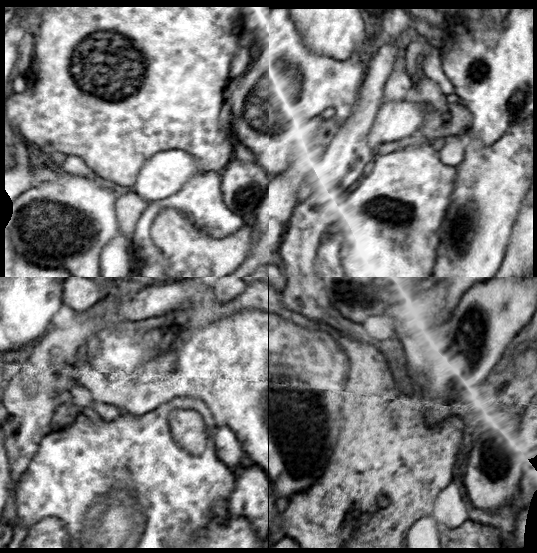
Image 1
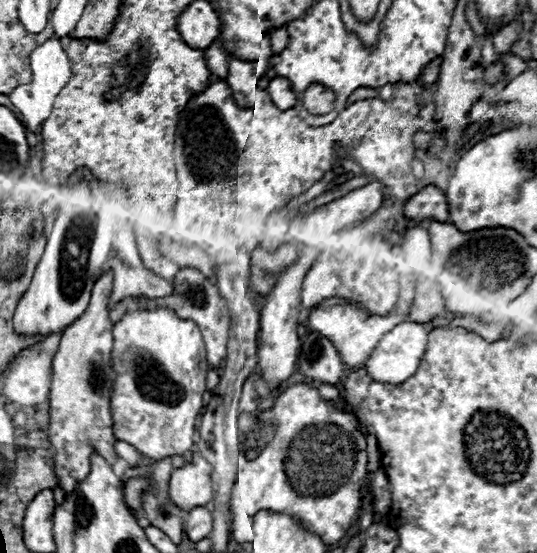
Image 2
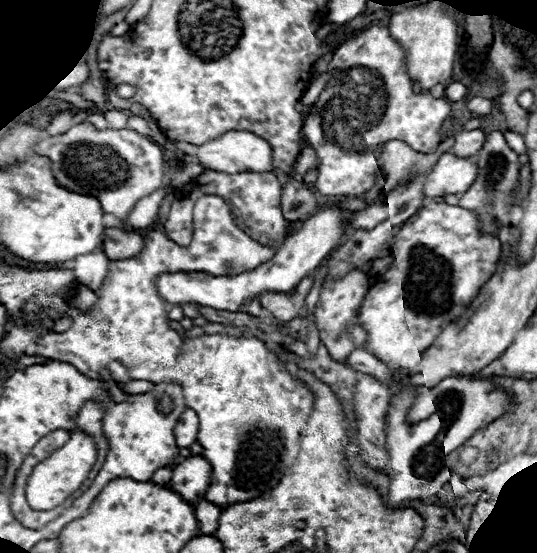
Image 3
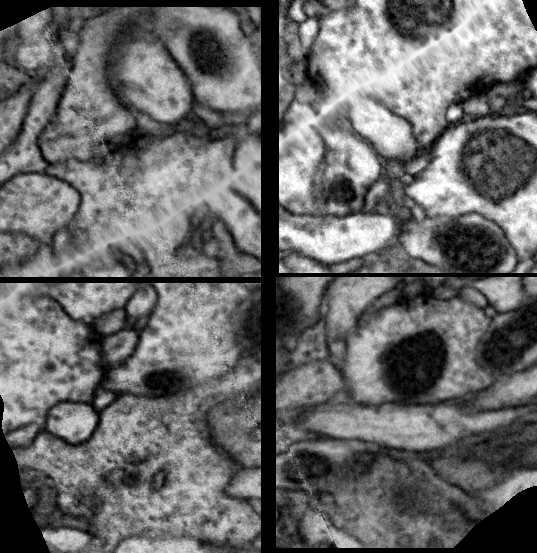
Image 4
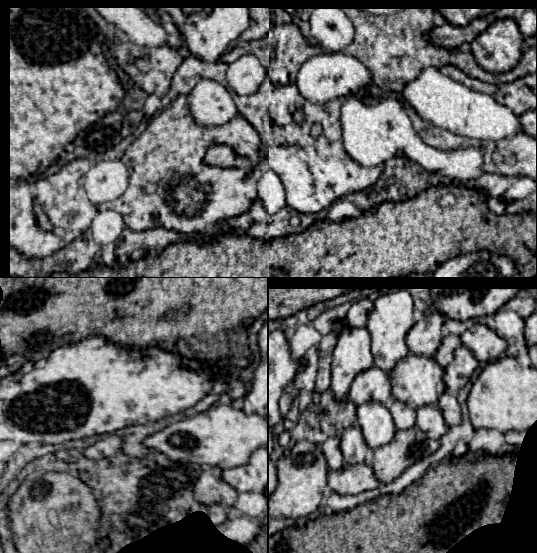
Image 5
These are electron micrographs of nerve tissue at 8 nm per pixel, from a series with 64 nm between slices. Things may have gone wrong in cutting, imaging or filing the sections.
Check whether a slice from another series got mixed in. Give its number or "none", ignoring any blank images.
5

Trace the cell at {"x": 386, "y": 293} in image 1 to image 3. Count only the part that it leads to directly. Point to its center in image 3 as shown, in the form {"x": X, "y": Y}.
{"x": 336, "y": 302}

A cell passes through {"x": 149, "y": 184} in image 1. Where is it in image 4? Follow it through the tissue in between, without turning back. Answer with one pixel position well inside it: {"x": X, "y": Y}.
{"x": 392, "y": 136}

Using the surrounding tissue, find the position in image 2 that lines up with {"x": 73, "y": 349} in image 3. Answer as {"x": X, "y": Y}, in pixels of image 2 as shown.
{"x": 415, "y": 94}

